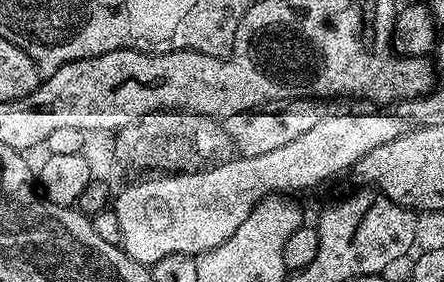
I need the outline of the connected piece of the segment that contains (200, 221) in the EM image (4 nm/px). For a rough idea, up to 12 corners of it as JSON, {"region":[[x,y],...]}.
{"region":[[329,113],[257,157],[113,199],[144,265],[229,241],[267,196],[307,191],[401,137],[394,113]]}

